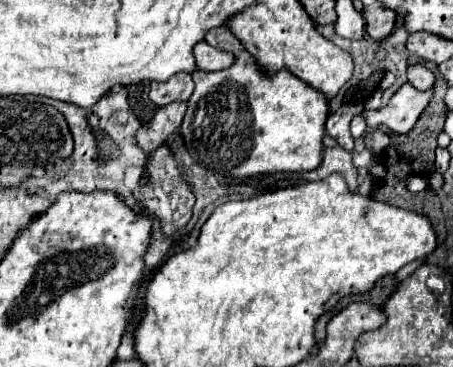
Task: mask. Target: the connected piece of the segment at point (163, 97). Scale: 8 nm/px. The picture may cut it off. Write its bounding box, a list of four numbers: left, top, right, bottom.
[151,73,193,107]

